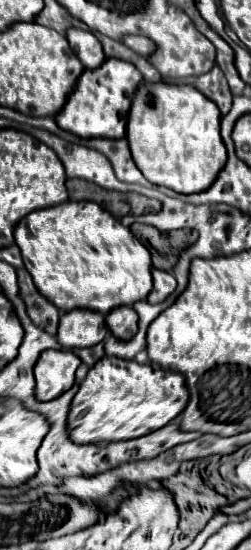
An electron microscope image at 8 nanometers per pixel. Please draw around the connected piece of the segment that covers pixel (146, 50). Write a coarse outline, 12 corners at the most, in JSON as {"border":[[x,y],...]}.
{"border":[[140,34],[124,36],[124,44],[142,56],[156,52],[156,44]]}

